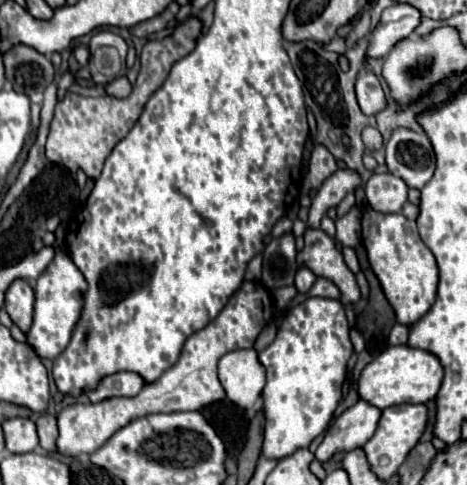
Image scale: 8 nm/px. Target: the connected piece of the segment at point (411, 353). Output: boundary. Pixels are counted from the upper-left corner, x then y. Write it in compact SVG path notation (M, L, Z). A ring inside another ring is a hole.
M409 345L387 347L371 363L367 363L359 375L357 389L359 397L377 409L385 409L401 403L427 403L431 401L443 381L443 367L439 359L423 349L413 349Z

